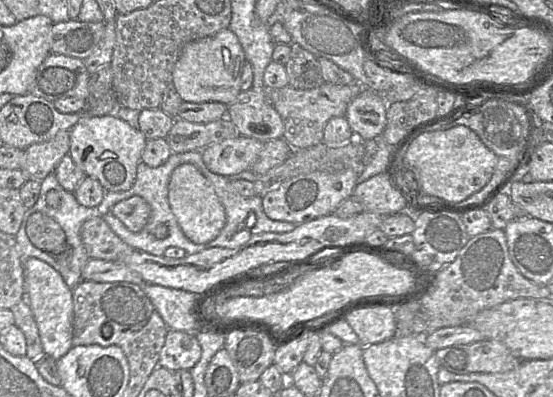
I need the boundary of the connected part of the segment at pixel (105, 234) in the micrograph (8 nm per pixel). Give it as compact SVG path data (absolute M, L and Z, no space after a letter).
M101 215L86 220L80 236L90 259L122 262L134 250L111 230Z

